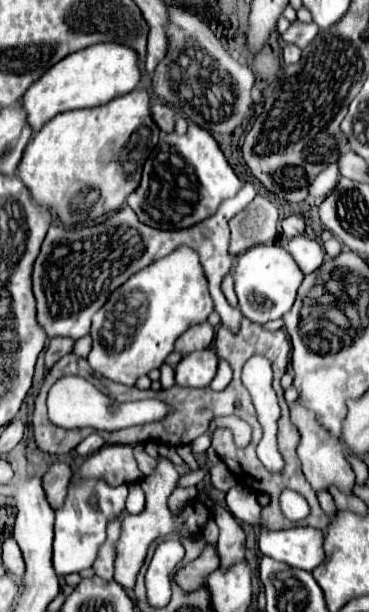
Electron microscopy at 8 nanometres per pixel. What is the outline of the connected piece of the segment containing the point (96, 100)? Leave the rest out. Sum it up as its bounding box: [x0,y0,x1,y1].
[20,44,140,132]

